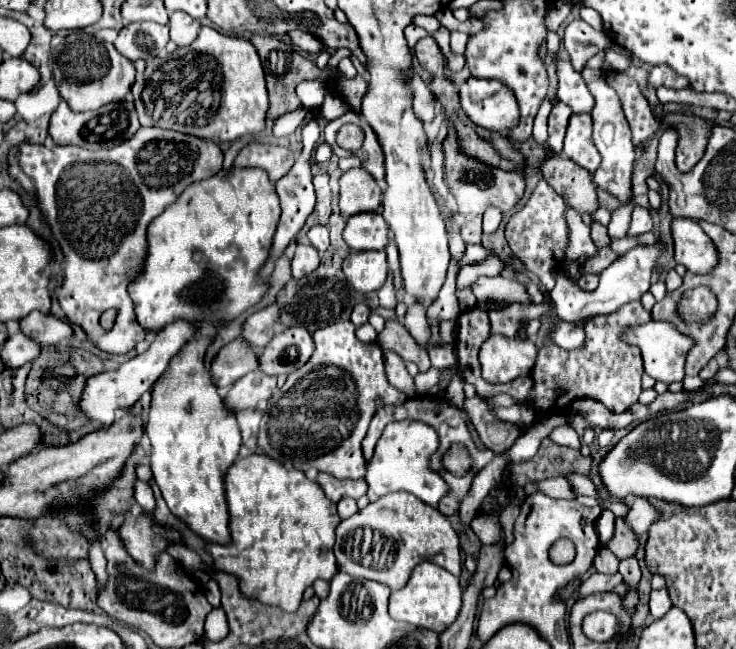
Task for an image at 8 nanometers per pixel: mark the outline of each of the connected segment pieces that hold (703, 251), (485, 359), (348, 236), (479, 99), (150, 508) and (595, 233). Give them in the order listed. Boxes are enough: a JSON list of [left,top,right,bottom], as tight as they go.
[[672,218,716,274],[480,336,538,384],[344,212,388,250],[460,76,518,132],[134,480,156,514],[590,224,610,248]]

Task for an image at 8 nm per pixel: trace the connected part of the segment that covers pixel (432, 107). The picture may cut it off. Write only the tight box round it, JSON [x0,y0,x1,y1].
[410,74,438,122]

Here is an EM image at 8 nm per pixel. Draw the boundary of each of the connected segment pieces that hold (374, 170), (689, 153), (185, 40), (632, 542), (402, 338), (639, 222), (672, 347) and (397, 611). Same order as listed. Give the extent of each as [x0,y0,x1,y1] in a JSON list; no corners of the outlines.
[[334,112,384,182],[660,112,714,172],[170,12,200,46],[606,518,638,560],[378,320,430,372],[628,206,653,236],[622,320,694,384],[390,562,460,632]]

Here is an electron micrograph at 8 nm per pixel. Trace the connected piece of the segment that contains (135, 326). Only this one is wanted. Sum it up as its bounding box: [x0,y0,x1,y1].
[12,128,222,354]

